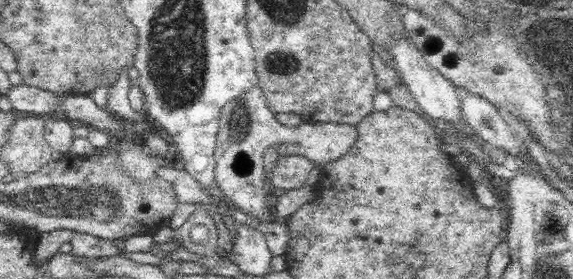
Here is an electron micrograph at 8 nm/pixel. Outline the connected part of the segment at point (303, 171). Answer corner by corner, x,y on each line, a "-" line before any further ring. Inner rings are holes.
300,153
290,157
279,157
278,162
266,175
276,192
303,187
308,172
314,164

